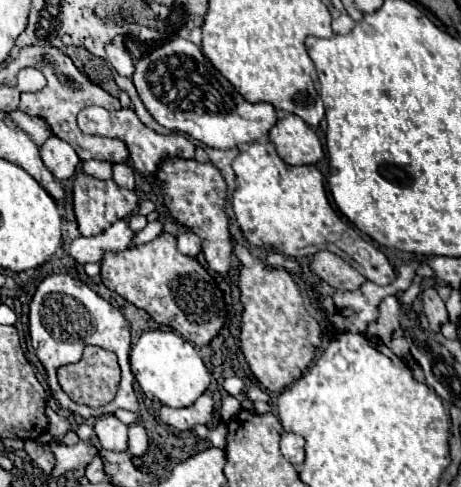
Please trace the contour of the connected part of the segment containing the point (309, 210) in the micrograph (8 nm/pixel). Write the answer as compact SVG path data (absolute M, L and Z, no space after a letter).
M261 140L249 144L249 148L233 160L233 170L237 174L237 188L231 204L237 224L251 246L273 248L290 258L308 257L320 249L331 248L331 252L343 252L339 256L367 280L379 286L387 286L395 280L395 270L385 254L365 242L353 226L335 214L325 194L323 174L313 164L289 166L277 156L269 140Z

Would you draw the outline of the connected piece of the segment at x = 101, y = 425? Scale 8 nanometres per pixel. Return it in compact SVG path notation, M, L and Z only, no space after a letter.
M105 414L95 418L95 438L101 442L105 450L125 452L129 448L127 442L127 424L123 424L115 414Z

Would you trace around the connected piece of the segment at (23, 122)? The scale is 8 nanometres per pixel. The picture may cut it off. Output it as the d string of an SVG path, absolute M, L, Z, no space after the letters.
M19 108L13 110L13 112L9 112L7 116L9 116L9 120L11 120L13 124L17 124L21 130L25 130L25 132L33 138L33 142L35 142L37 146L41 146L41 144L51 136L49 124L47 124L43 118L29 116L29 114L21 112Z

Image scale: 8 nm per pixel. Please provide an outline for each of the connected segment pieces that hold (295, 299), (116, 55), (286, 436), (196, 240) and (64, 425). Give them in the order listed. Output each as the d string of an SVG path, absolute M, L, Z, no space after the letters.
M235 244L235 256L243 266L239 274L241 302L245 306L241 350L259 384L272 393L279 393L292 385L311 364L321 344L321 328L305 310L299 284L287 270L267 270L243 244Z
M109 44L107 46L107 56L109 56L109 62L113 64L113 68L117 70L119 76L127 76L127 78L133 76L135 62L133 62L131 54L125 48L117 48L117 46Z
M283 432L281 452L291 464L295 464L295 466L303 464L303 460L305 460L305 450L303 448L305 448L305 440L301 436L291 434L291 432Z
M181 232L177 238L179 238L179 244L177 244L179 252L183 252L187 256L197 256L201 252L201 238L197 234Z
M51 408L47 410L47 416L49 416L49 432L51 432L51 434L55 434L55 438L53 438L53 440L57 440L59 436L63 436L63 434L71 428L69 420L67 420L65 416L55 414Z

